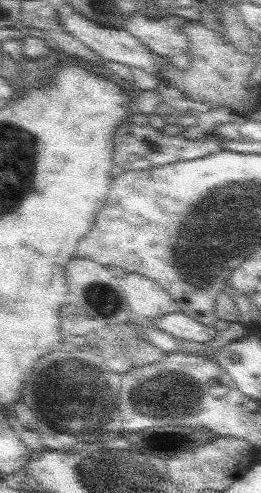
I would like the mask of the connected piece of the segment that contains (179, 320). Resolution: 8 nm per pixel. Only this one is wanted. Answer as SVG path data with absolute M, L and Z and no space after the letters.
M182 311L159 317L153 326L169 332L179 340L187 339L202 343L213 340L220 333L214 326L203 325Z

